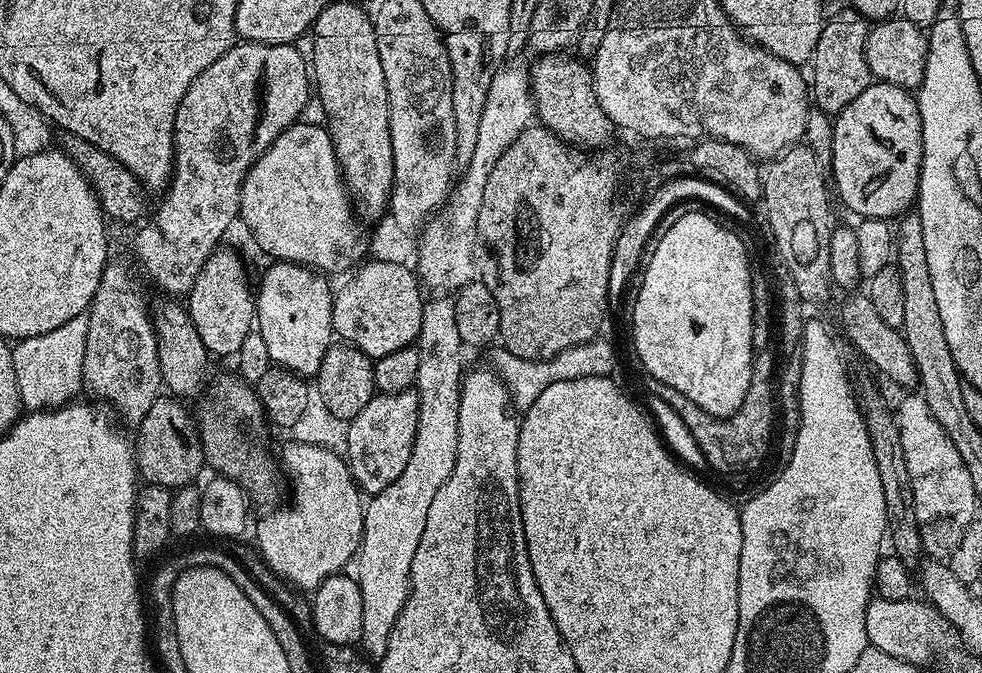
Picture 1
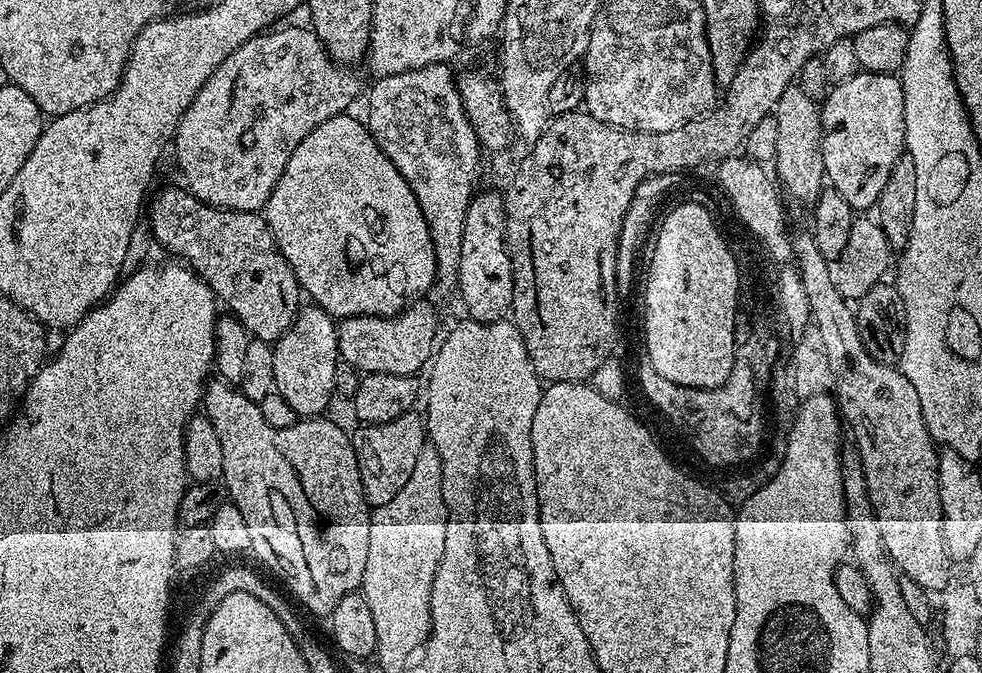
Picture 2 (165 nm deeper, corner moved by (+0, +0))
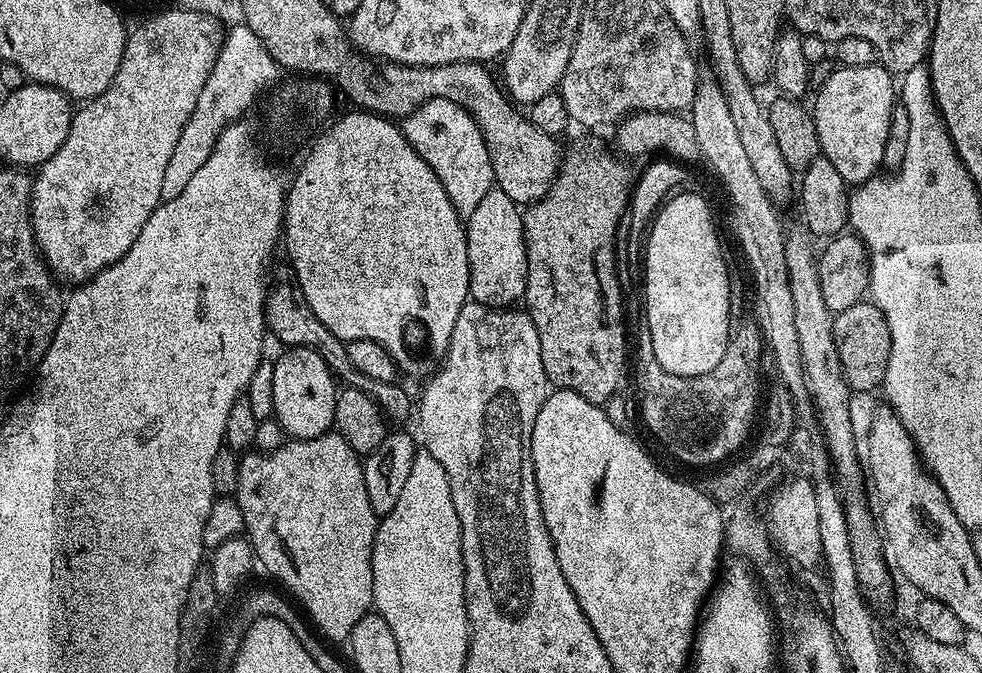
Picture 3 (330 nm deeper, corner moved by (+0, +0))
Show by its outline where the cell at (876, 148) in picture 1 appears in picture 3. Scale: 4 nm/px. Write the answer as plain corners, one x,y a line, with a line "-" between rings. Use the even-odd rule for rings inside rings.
877,62
870,66
850,66
849,68
833,67
830,78
818,89
816,105
811,105
810,111
816,129
818,130
818,142
823,156
838,169
838,174
849,186
859,186
871,180
881,171
886,150
886,134
890,134
890,118
892,109
897,107
898,92
892,85
893,73
887,72
884,65

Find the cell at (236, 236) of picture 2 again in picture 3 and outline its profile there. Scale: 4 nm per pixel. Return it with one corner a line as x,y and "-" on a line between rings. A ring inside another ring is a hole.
289,282
289,284
280,284
277,287
275,285
269,291
268,298
265,301
265,325
269,333
271,335
273,333
284,343
284,346
310,348
318,352
339,381
342,381
347,387
362,390
363,393
374,398
385,419
388,419
391,423
396,422
398,424
395,425
403,425
400,423
409,418
411,410
413,413
413,401
411,404
407,392
398,386
399,383
395,381
381,382
376,378
369,378
350,362
345,341
340,340
336,334
331,333
330,330
326,329
326,326
323,326
322,322
319,322
317,315
310,310
297,285

